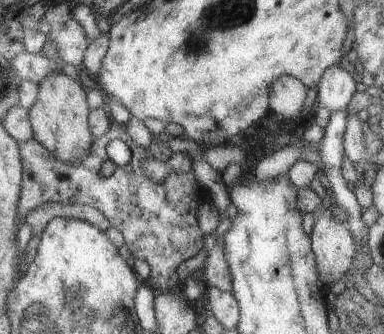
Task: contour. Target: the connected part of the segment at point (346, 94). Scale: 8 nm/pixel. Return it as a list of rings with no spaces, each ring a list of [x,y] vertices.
[[[337,64],[328,66],[316,87],[316,104],[324,107],[328,113],[334,110],[344,111],[352,94],[356,92],[351,74]]]

